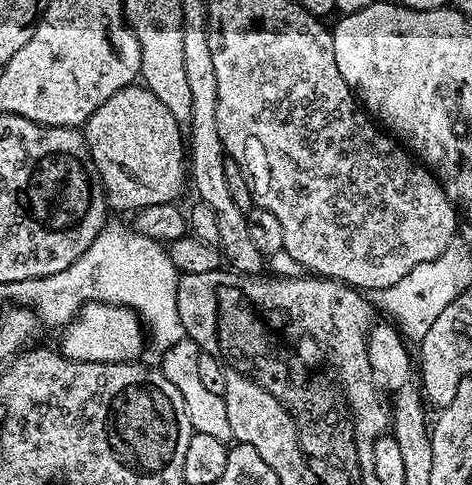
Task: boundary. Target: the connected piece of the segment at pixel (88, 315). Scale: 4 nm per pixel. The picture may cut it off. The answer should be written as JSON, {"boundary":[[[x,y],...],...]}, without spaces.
{"boundary":[[[87,303],[62,328],[61,352],[75,362],[123,362],[140,358],[145,347],[145,327],[138,314],[127,307],[112,303]]]}

